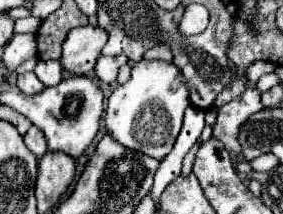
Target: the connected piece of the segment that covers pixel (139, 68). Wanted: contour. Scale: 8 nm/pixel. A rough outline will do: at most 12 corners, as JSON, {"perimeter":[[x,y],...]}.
{"perimeter":[[141,59],[111,93],[107,133],[163,161],[189,105],[173,63]]}

